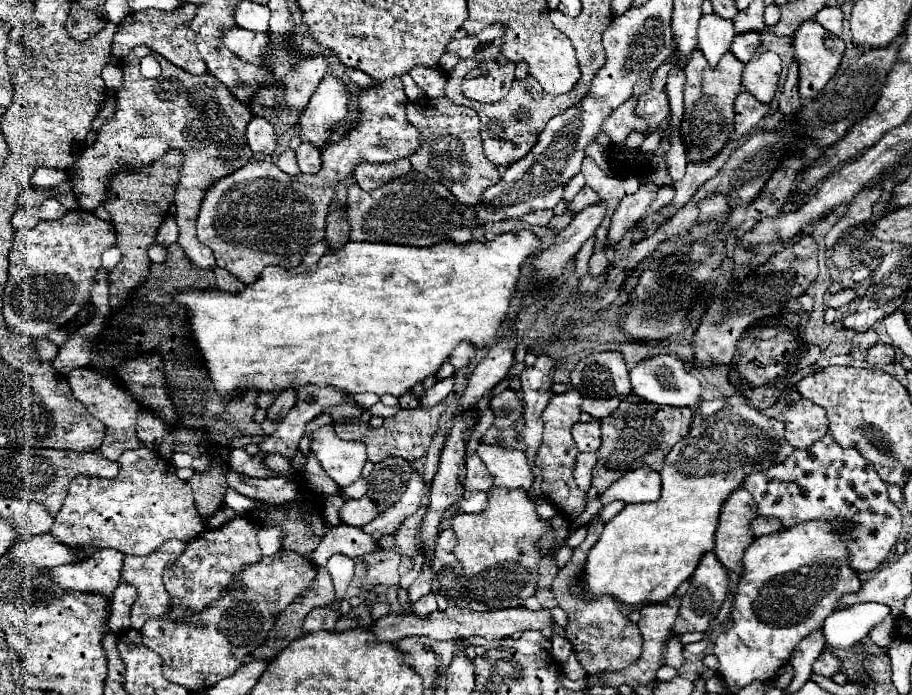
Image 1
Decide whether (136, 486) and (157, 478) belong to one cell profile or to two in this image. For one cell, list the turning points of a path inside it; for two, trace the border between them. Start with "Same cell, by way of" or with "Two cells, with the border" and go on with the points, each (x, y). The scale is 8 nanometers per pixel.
Same cell, by way of (146, 491)

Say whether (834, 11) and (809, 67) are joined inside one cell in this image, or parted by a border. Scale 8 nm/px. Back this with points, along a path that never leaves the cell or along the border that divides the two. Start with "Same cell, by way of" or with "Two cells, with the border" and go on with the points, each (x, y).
Two cells, with the border (815, 19), (828, 32), (839, 37), (844, 36)

